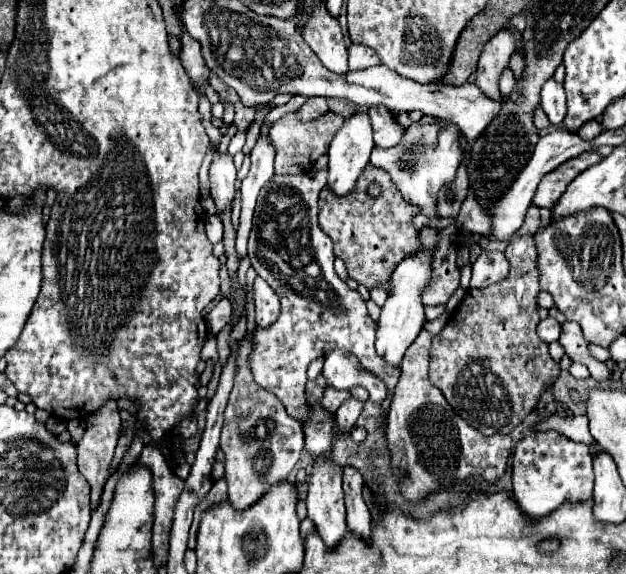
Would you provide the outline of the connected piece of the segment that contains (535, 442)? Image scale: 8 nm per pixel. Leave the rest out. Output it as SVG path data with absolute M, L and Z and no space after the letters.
M556 431L530 433L512 451L512 493L520 509L532 517L544 517L558 509L564 501L582 501L592 495L594 473L592 453L584 443L576 443Z

